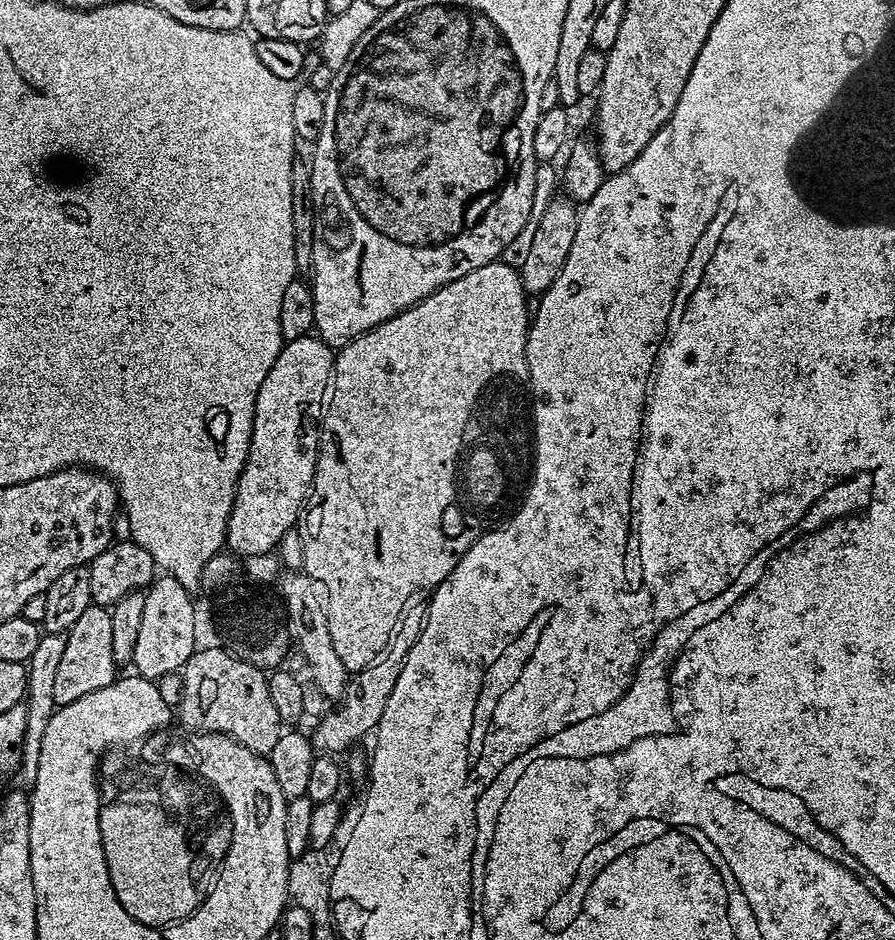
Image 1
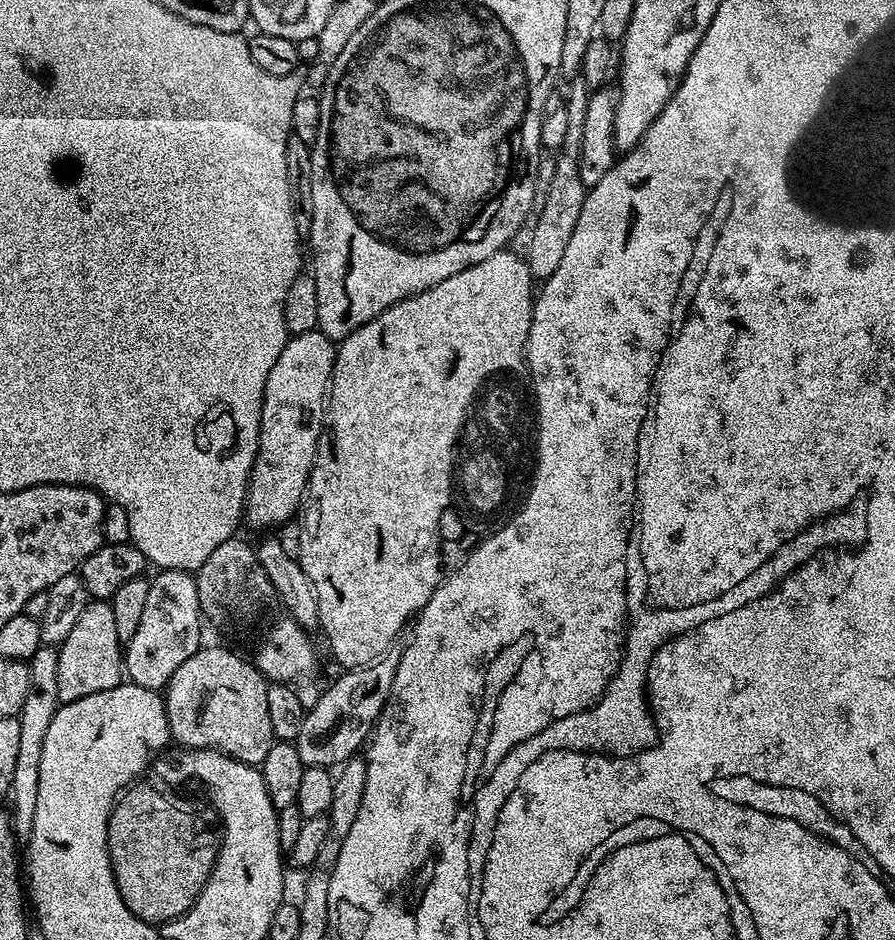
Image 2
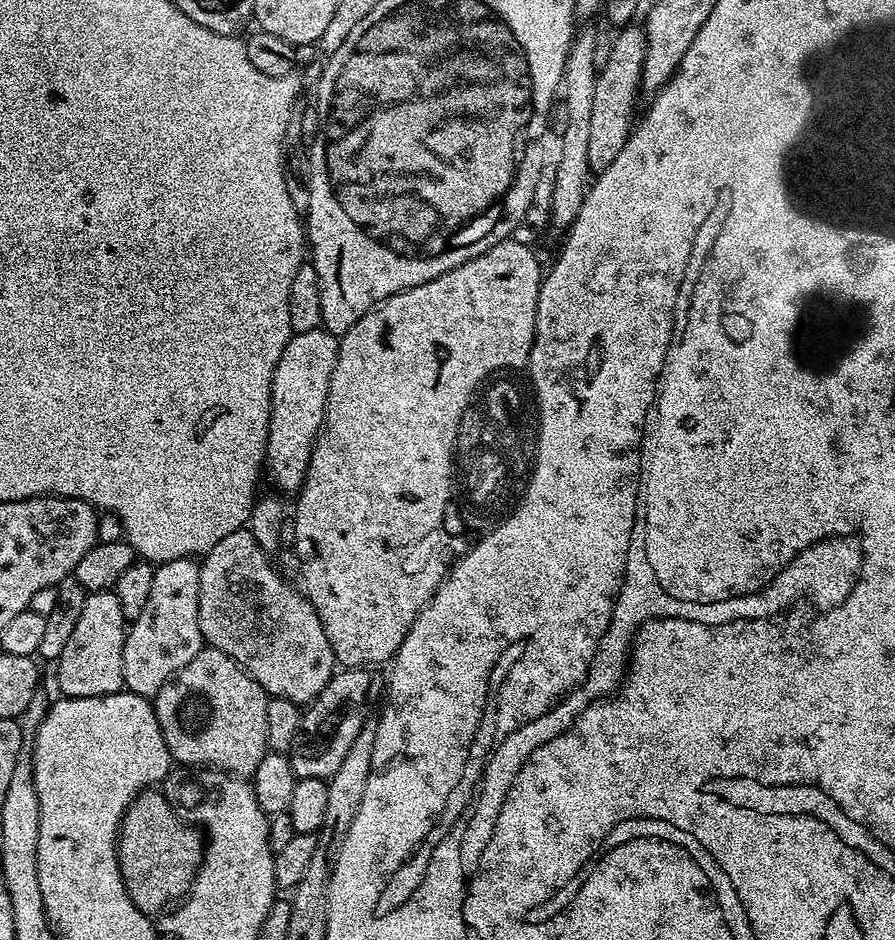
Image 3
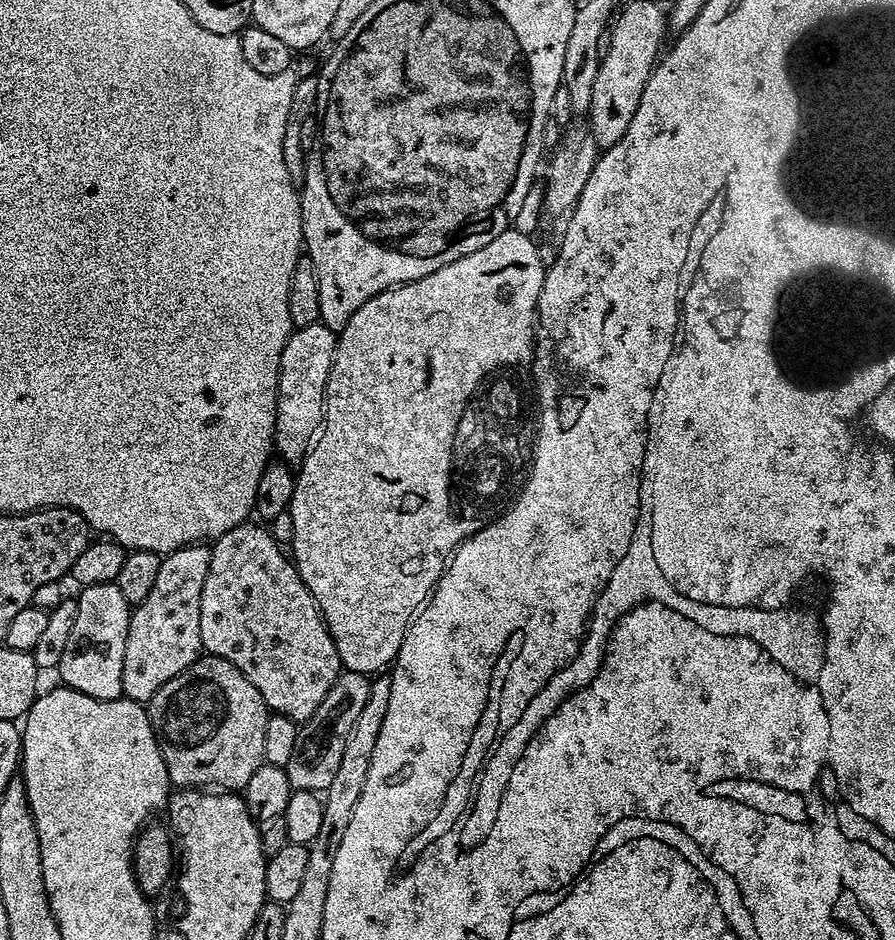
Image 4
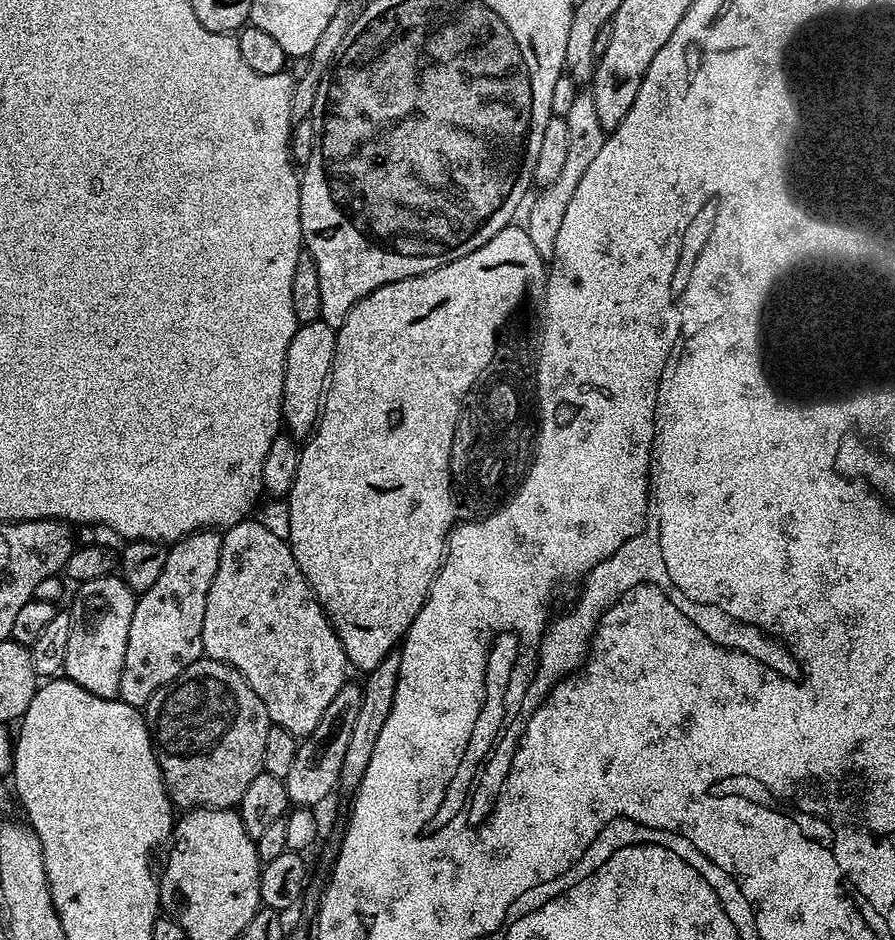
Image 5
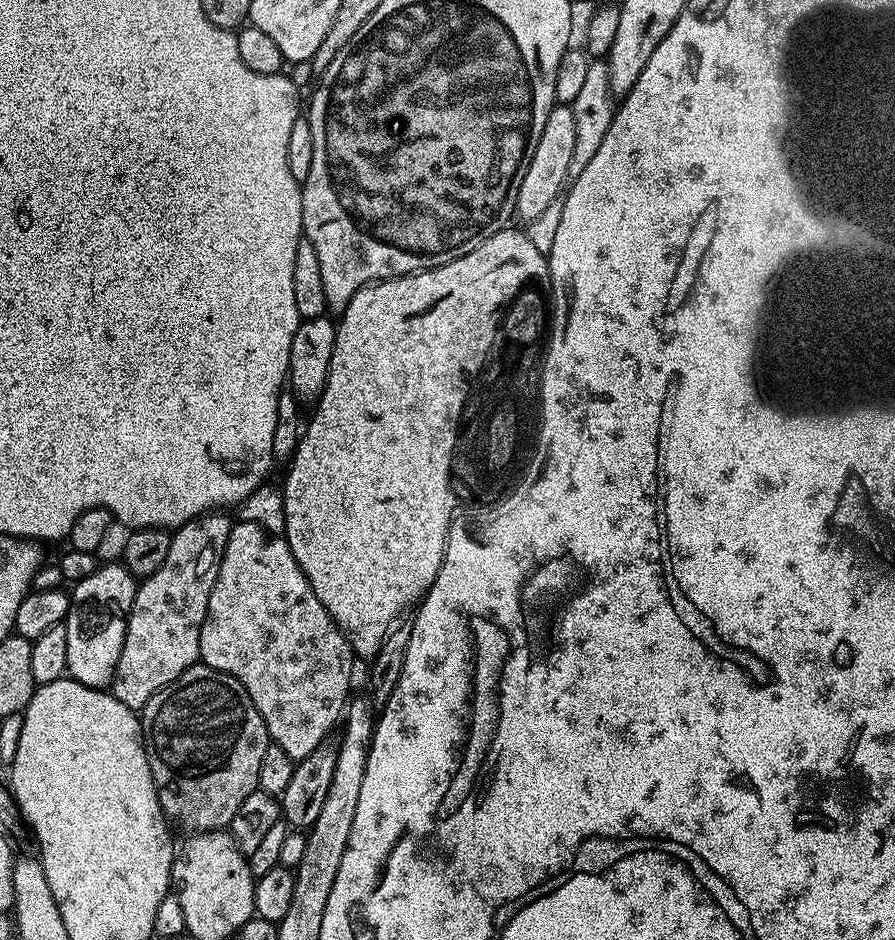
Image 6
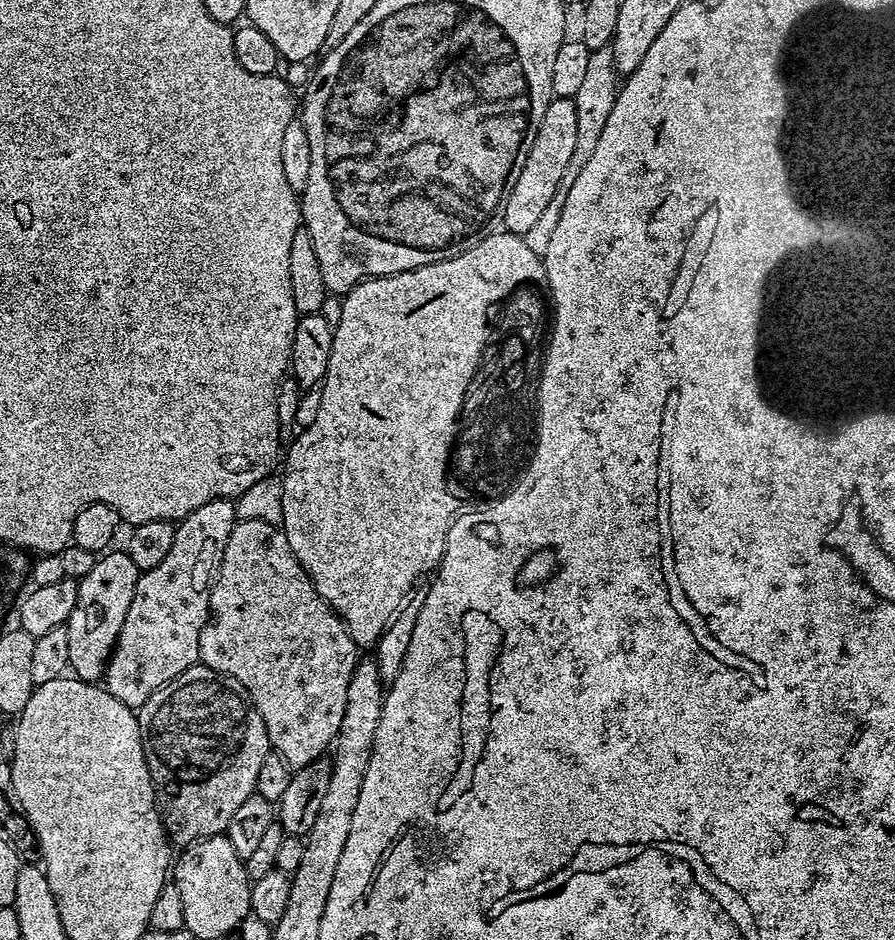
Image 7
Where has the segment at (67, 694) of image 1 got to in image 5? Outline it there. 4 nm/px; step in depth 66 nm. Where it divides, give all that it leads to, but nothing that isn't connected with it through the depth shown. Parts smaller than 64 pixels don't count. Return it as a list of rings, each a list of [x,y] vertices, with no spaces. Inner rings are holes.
[[[116,574],[94,578],[94,582],[86,582],[75,590],[76,601],[70,605],[72,625],[63,675],[98,698],[115,700],[120,695],[122,666],[126,662],[126,642],[130,638],[130,618],[134,618],[137,593],[131,592]]]

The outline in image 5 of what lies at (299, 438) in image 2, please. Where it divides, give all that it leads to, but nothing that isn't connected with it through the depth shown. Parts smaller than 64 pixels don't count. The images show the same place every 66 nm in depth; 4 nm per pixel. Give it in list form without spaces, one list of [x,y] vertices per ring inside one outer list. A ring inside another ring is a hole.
[[[321,319],[300,324],[294,338],[290,338],[284,367],[284,397],[280,415],[283,427],[293,437],[307,438],[316,427],[324,402],[324,389],[328,387],[328,376],[332,373],[335,349],[336,329]]]

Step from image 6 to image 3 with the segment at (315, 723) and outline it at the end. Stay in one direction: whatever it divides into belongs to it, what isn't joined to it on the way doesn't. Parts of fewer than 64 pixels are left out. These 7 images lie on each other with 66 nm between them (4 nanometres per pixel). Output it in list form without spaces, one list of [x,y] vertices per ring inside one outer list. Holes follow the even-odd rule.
[[[247,527],[226,534],[226,538],[205,552],[199,561],[198,626],[204,635],[204,644],[234,658],[234,662],[238,662],[238,666],[250,674],[269,697],[286,698],[308,706],[337,671],[336,655],[307,595],[299,587],[291,588],[272,564],[275,564],[273,557],[264,553]]]

